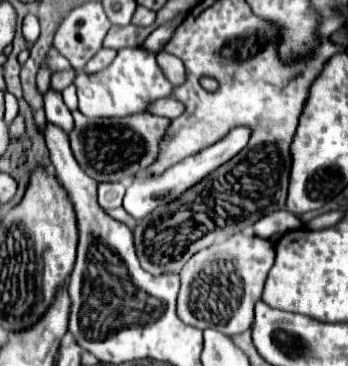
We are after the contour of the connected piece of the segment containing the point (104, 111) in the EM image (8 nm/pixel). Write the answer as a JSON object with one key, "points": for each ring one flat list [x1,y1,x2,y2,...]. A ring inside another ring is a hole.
{"points":[[141,48,119,50,113,64,101,72,77,74,75,86,79,96,79,110,85,116,97,116,97,118,113,118,145,112,149,102,165,98,173,90,173,84,163,76,161,68,157,66,155,54,149,54]]}

